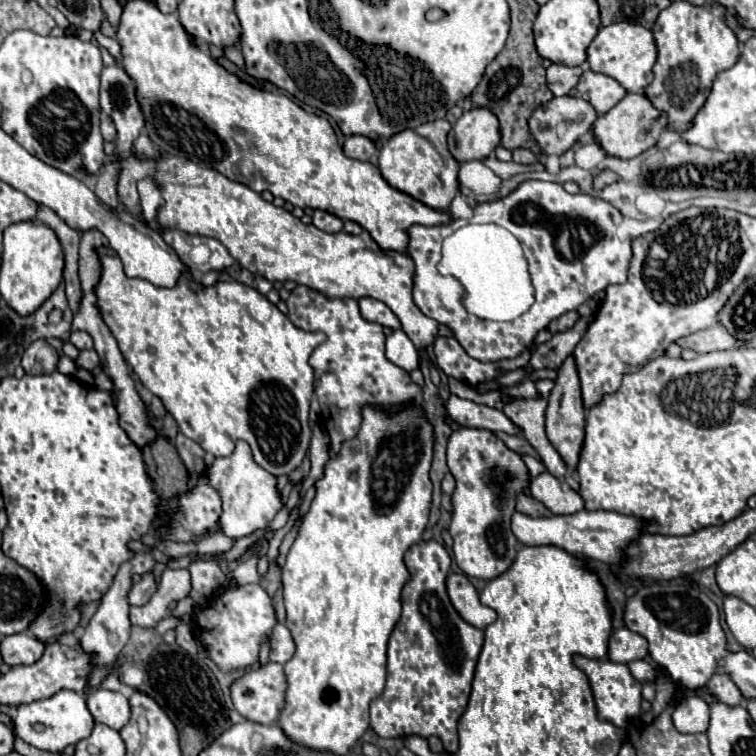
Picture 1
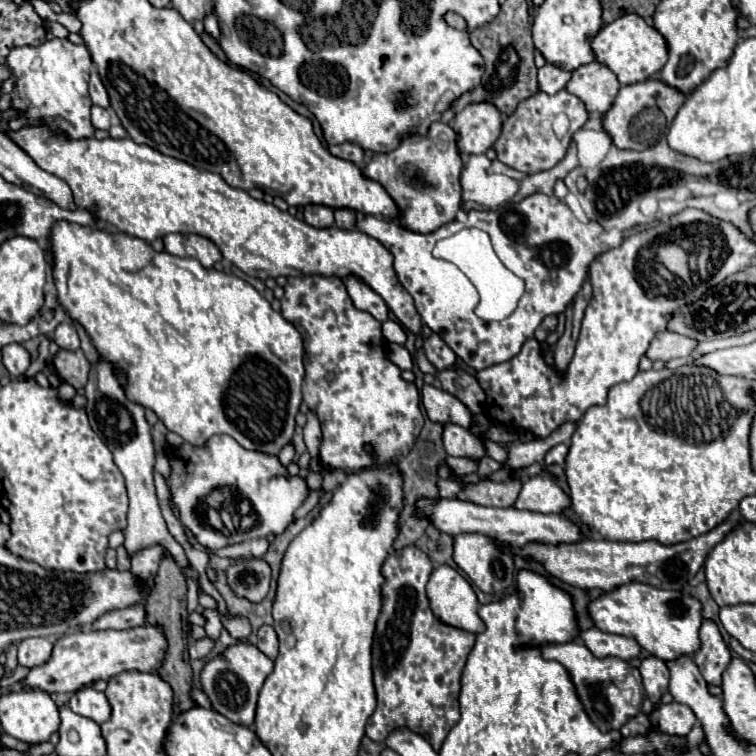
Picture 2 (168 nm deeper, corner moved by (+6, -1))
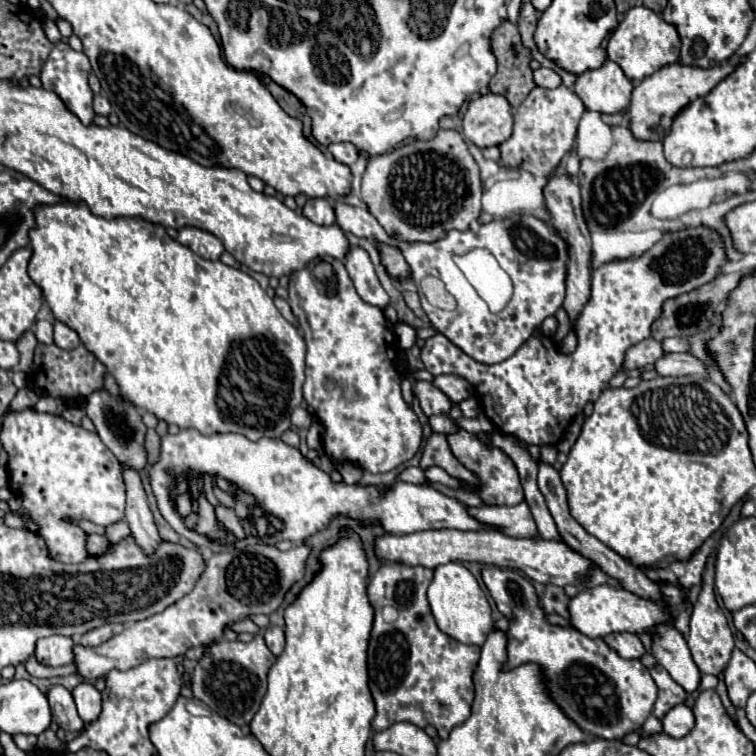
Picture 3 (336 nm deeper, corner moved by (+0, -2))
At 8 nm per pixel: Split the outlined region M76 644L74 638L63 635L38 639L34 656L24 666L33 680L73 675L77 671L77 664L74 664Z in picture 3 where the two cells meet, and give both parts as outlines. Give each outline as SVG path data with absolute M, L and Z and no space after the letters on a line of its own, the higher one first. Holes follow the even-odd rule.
M51 635L37 640L34 657L43 665L62 667L75 662L74 648L77 641L72 637Z
M31 656L28 661L24 663L24 666L32 676L33 680L49 677L67 677L75 674L77 671L77 664L72 663L62 667L51 667L50 665L39 663L34 656Z

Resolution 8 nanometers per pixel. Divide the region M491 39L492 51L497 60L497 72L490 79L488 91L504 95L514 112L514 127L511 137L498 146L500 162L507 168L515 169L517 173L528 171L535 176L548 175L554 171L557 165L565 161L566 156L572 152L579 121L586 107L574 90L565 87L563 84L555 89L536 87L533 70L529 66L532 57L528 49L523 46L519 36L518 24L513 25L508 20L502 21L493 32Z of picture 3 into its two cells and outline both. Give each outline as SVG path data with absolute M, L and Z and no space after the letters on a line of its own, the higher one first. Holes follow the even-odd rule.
M508 20L502 21L492 34L492 51L497 60L497 72L490 79L488 91L498 95L504 95L509 101L512 110L517 109L532 89L536 87L533 79L533 70L530 69L532 57L521 41L518 24L513 25Z
M559 85L555 89L534 87L523 103L514 109L514 127L511 137L498 146L500 162L517 173L528 171L535 176L545 176L572 152L580 118L583 116L583 101L574 90Z

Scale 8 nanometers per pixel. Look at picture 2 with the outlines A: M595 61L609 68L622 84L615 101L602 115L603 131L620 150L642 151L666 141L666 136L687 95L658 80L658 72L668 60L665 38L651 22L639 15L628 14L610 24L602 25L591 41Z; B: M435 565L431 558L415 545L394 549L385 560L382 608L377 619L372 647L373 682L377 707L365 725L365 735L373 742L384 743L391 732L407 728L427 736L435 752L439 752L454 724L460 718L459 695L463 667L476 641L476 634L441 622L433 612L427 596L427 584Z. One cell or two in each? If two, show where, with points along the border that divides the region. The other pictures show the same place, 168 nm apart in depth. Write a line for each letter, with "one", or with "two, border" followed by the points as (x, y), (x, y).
A: two, border (656, 78), (638, 82), (621, 85)
B: one

